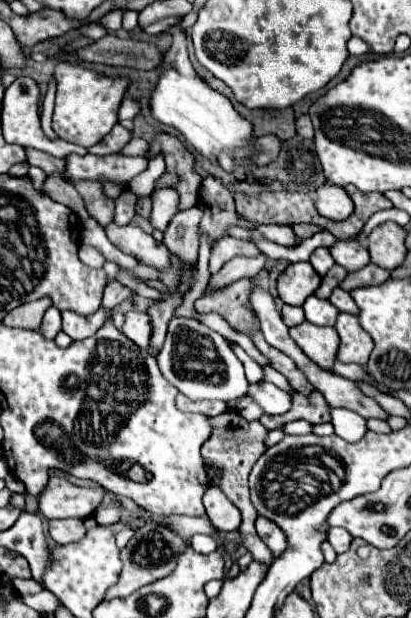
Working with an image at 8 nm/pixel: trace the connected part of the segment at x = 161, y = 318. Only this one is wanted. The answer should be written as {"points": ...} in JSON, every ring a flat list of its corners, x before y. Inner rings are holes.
{"points":[[172,293,170,297,156,301,150,309,148,315,152,319,152,339,150,339,150,347,162,347,164,337,166,337,166,329,168,329,168,321,174,315,174,309,182,303,182,297]]}

